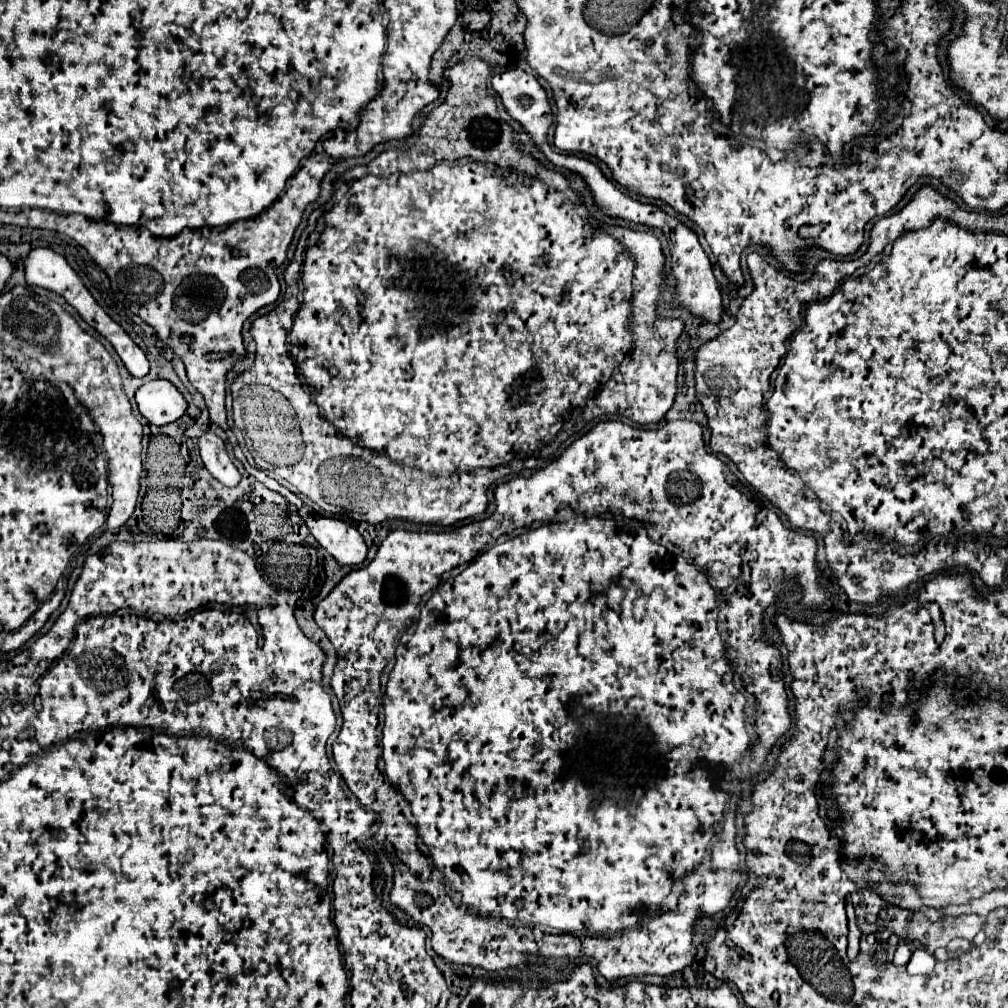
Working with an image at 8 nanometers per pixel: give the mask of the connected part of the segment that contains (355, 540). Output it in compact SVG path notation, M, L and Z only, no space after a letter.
M260 474L258 480L260 480L266 488L282 494L288 502L292 502L292 504L296 504L296 506L300 508L300 516L302 516L302 520L306 522L306 526L310 528L312 536L314 536L314 538L318 540L318 544L320 544L330 556L334 556L340 564L358 566L358 564L362 564L362 562L366 560L366 552L368 552L366 542L364 542L362 534L360 534L354 526L350 526L350 524L346 524L346 522L342 522L342 520L336 520L336 518L328 518L328 516L316 514L316 512L314 512L310 506L306 506L294 492L290 492L288 488L284 488L282 484L278 484L276 480L274 480L274 484L272 484L272 478L270 478L270 476Z

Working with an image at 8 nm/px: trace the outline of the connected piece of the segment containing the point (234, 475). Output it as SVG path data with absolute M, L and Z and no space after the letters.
M206 432L206 434L202 434L198 446L200 446L202 462L208 468L208 472L216 480L220 480L224 486L228 486L228 488L238 486L238 482L242 480L242 476L236 470L236 466L232 464L232 460L228 458L228 452L226 452L224 442L216 434Z

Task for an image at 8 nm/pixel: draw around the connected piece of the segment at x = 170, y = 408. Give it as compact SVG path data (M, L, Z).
M152 380L146 382L136 392L136 402L140 414L156 426L164 426L176 422L186 412L186 400L178 392L178 388L168 380Z

